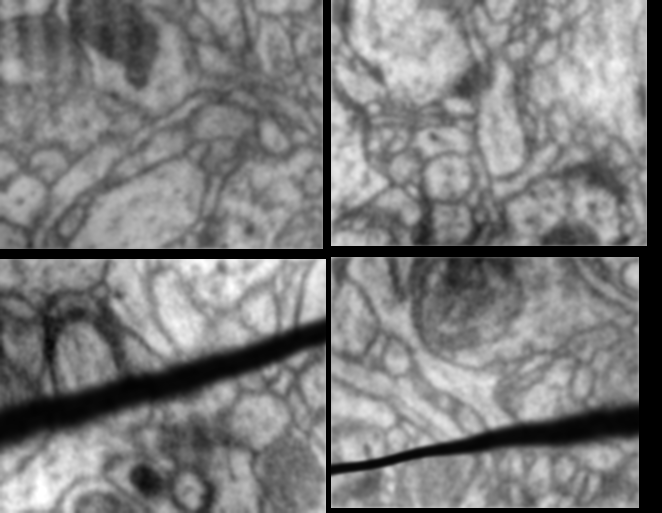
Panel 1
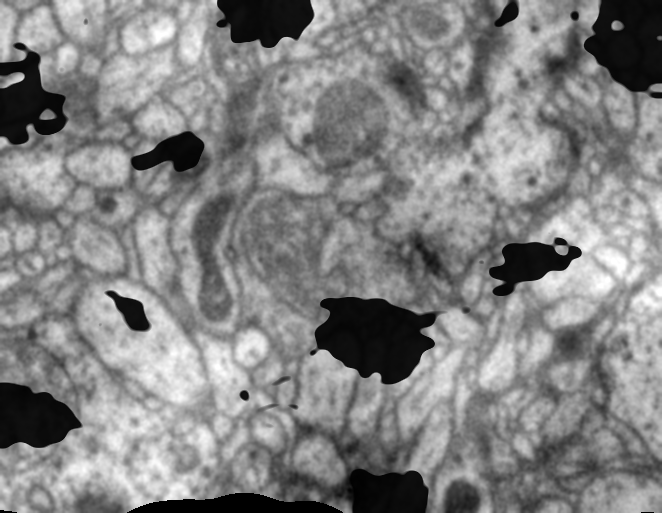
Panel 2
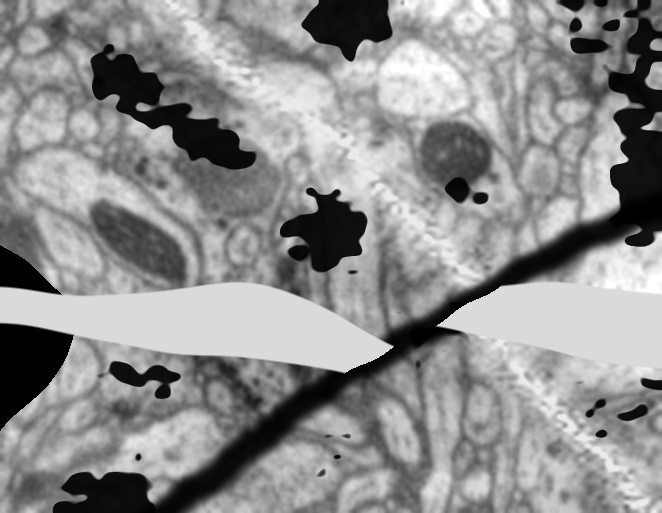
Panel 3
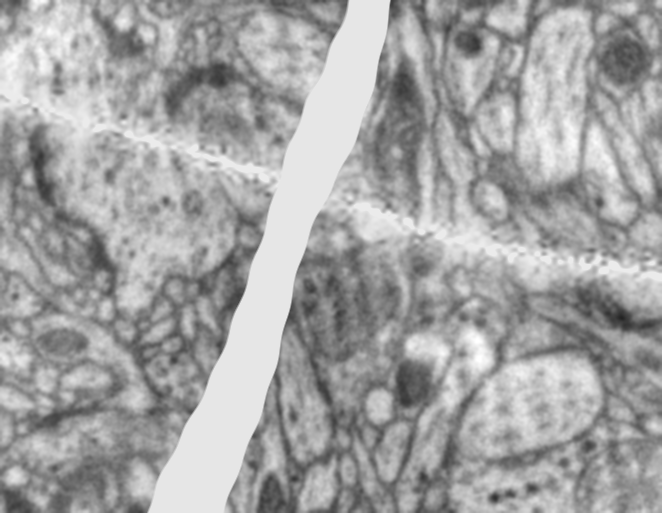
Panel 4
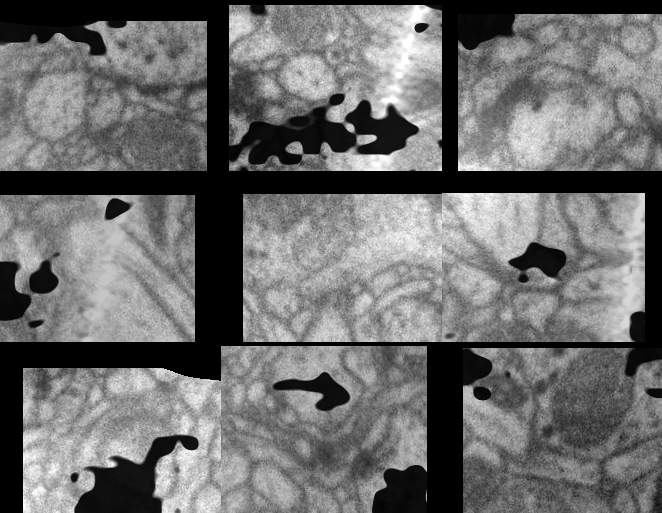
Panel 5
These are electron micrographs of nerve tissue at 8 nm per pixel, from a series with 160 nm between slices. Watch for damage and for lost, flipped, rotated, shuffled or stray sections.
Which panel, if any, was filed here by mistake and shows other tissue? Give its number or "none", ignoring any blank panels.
none

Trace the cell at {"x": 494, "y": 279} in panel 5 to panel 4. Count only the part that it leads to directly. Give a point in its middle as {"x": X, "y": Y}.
{"x": 638, "y": 177}

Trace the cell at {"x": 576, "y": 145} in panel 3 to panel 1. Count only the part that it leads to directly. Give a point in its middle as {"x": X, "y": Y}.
{"x": 189, "y": 489}

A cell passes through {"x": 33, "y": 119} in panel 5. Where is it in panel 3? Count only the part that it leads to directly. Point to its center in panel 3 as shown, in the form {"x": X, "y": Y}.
{"x": 418, "y": 84}

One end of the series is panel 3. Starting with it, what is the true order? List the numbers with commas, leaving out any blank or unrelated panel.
3, 4, 2, 5, 1

